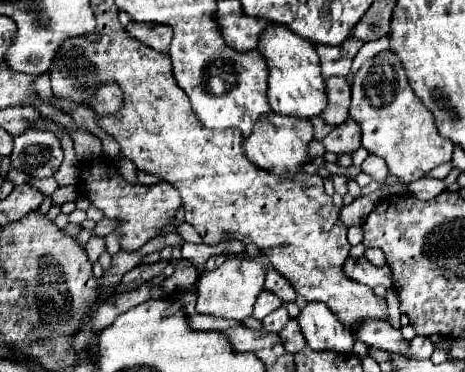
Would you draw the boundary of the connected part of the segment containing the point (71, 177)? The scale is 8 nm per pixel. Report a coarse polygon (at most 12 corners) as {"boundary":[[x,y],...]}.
{"boundary":[[66,130],[58,132],[64,162],[54,178],[60,186],[78,182],[78,156]]}

